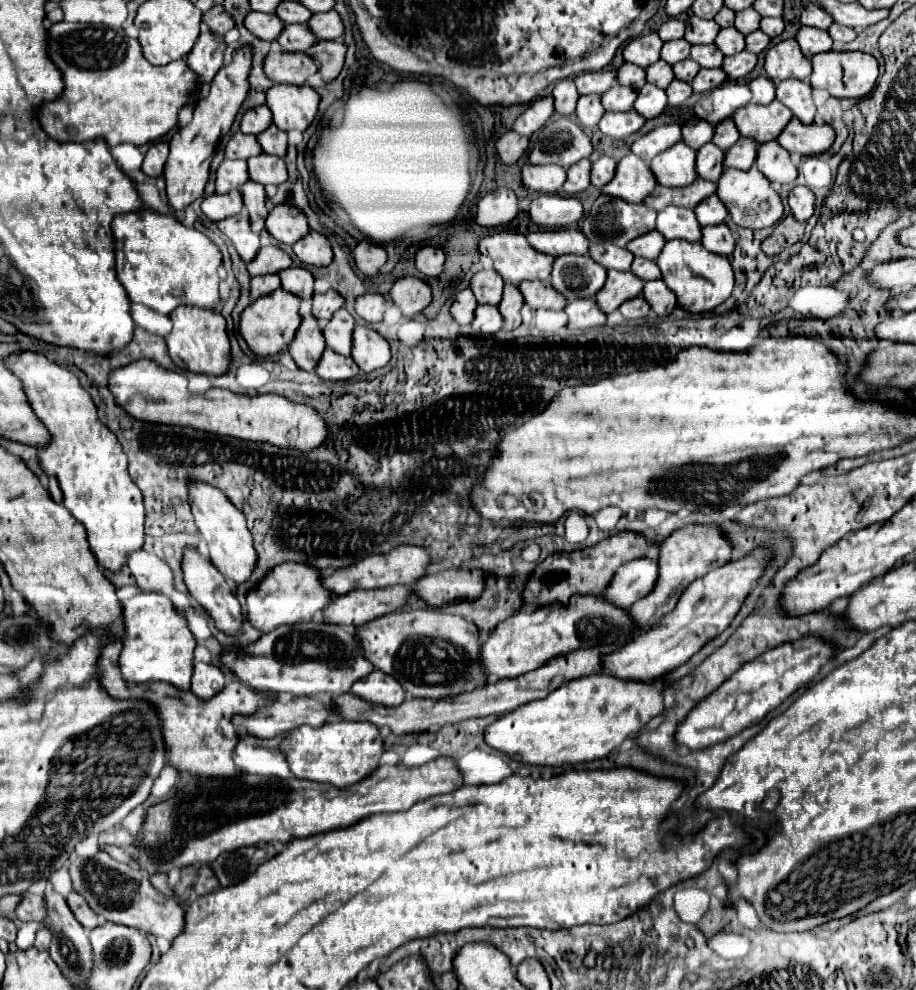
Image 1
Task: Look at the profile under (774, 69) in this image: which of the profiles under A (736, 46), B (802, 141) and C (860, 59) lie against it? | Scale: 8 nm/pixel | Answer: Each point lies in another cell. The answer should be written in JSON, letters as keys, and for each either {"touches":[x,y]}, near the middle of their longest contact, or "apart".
{"A":"apart","B":"apart","C":{"touches":[811,69]}}

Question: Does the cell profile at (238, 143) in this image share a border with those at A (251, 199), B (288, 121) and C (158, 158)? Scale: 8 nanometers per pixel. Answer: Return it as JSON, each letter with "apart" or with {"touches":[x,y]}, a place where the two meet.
{"A":"apart","B":"apart","C":"apart"}

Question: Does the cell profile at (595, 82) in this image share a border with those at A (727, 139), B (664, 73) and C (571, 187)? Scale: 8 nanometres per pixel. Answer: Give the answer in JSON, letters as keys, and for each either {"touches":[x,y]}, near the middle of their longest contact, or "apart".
{"A":"apart","B":"apart","C":"apart"}

